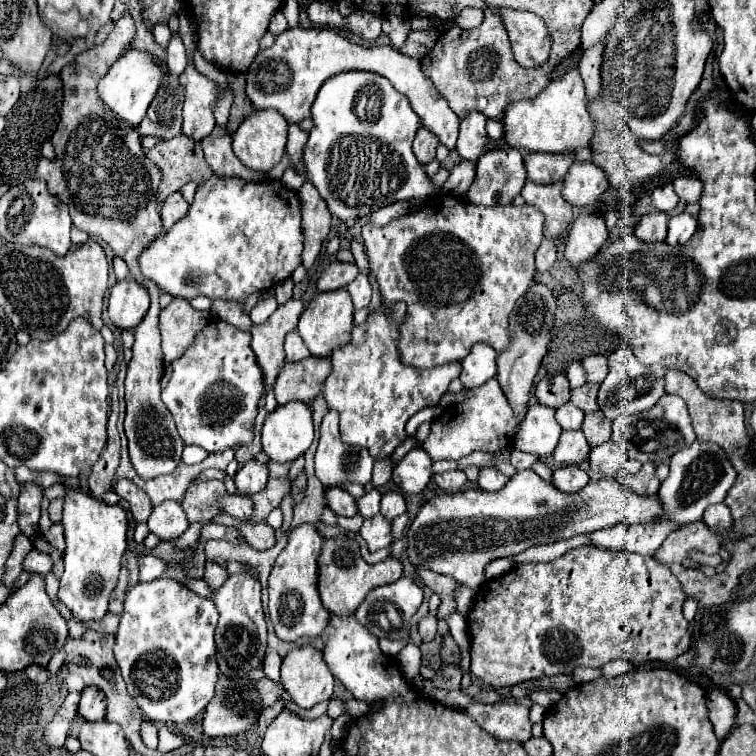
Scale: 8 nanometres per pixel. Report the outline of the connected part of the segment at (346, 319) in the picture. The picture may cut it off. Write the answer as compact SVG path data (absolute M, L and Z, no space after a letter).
M346 290L322 292L322 294L316 294L308 302L308 306L306 306L306 310L304 310L304 314L302 314L300 322L298 322L298 334L302 336L304 344L312 352L312 356L320 356L320 358L330 356L332 350L342 348L342 346L346 346L350 342L352 328L354 328L352 314L354 314L354 306L352 306L350 294Z

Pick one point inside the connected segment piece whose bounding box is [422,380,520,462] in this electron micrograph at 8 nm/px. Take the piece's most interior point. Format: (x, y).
(481, 423)

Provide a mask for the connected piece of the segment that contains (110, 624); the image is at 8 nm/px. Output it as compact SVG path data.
M108 612L100 622L88 624L88 626L96 632L102 632L102 634L114 634L118 630L118 624L120 624L120 616L114 616L114 614Z

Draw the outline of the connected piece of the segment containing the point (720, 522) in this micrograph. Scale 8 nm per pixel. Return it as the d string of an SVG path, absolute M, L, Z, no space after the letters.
M712 504L712 506L708 506L702 520L714 532L722 532L722 530L730 528L732 522L734 522L732 514L730 514L730 508L726 504Z

